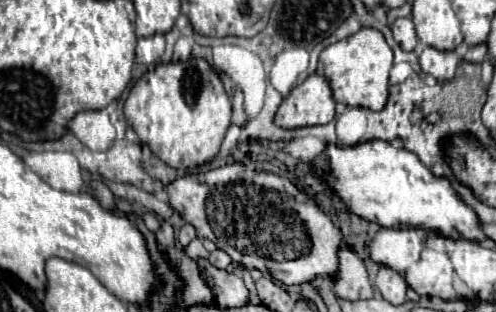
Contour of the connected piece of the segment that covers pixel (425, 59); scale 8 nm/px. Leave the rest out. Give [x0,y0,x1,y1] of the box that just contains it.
[419,47,459,83]

